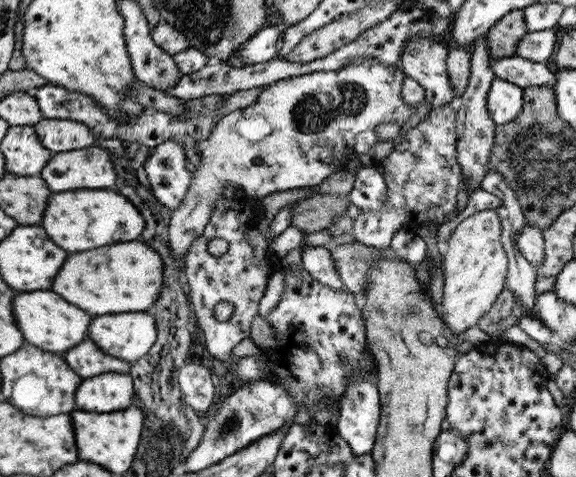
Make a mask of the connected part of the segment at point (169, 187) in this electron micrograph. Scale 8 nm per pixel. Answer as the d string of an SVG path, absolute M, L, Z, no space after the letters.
M175 139L158 144L144 164L155 198L171 214L183 203L192 180L192 172L185 167L188 154L179 144Z

